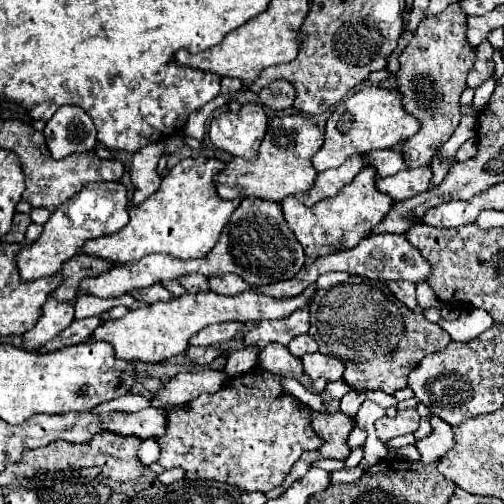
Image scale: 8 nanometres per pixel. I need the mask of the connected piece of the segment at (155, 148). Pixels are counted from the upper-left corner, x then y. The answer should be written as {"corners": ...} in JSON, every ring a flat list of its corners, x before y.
{"corners":[[153,142,149,146,143,146,133,154,133,166,131,166,131,182,135,186,133,194,133,204,141,204,147,200,151,194,157,192,159,188,159,174,157,174,157,162,163,154,163,144]]}

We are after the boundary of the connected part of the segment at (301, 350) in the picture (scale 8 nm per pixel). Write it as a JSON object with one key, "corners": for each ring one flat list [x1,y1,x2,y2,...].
{"corners":[[305,334,305,336,297,336,297,338,293,338,293,342,289,342,289,352,295,356,295,358,301,358,303,354,313,354,313,352,317,352,317,342,309,336,309,334]]}

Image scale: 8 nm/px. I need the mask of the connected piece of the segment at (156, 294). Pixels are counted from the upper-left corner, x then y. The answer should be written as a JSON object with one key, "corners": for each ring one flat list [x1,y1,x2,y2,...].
{"corners":[[161,284,157,286,149,286,145,290,131,290,129,292,135,300,139,302,145,302,145,304,153,304,153,302,159,302,159,300,169,300,173,298,173,294,169,290,165,290]]}

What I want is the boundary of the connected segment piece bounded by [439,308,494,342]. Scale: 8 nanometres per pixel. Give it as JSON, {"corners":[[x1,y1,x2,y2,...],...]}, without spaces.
{"corners":[[474,308,469,312,461,313,457,320,451,320,451,322,439,320,439,326,445,328,453,340,467,342,467,340,475,338,477,334,481,334,483,330,490,328,493,322,487,312]]}

